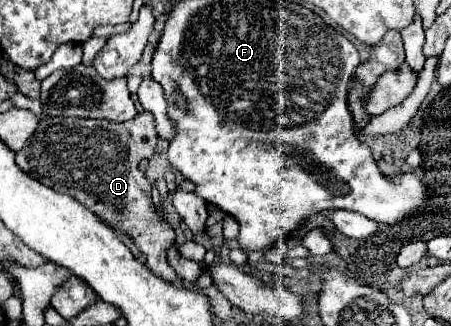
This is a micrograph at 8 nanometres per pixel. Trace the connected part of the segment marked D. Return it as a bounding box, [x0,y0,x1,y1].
[17,112,179,284]

